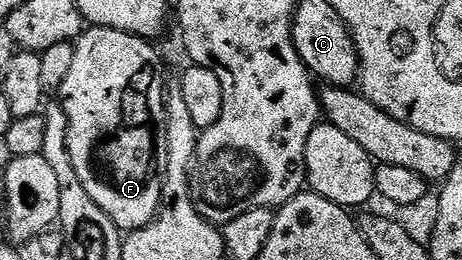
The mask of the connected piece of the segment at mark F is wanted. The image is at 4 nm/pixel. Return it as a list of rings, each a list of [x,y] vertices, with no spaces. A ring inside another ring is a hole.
[[[88,27],[78,40],[74,41],[75,53],[73,54],[73,67],[69,70],[65,82],[58,90],[57,96],[65,110],[65,118],[69,120],[69,158],[73,158],[73,170],[77,170],[77,178],[81,178],[81,186],[89,193],[89,198],[109,214],[109,218],[124,233],[130,234],[136,228],[143,228],[147,224],[152,224],[159,214],[163,202],[163,177],[165,175],[165,79],[163,80],[163,60],[159,57],[159,52],[154,47],[152,41],[143,40],[140,36],[134,36],[121,30],[112,28]]]

